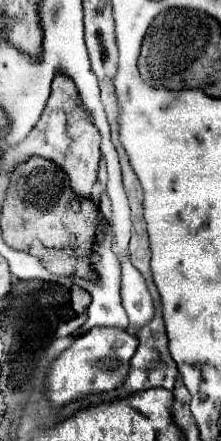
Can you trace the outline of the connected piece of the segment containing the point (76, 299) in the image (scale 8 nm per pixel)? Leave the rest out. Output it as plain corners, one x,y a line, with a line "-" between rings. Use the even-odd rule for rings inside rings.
72,286
72,308
74,308
74,312
84,312
86,308
88,308
88,304
90,304
90,294
86,292
86,290
82,290
82,288
78,288
78,286

